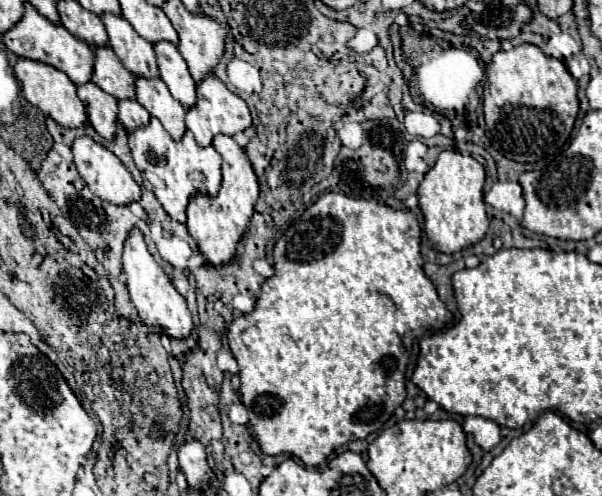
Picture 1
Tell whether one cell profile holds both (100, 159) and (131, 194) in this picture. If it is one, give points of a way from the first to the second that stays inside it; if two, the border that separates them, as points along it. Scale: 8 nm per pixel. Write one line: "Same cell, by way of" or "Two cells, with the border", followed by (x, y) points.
Same cell, by way of (116, 178)

